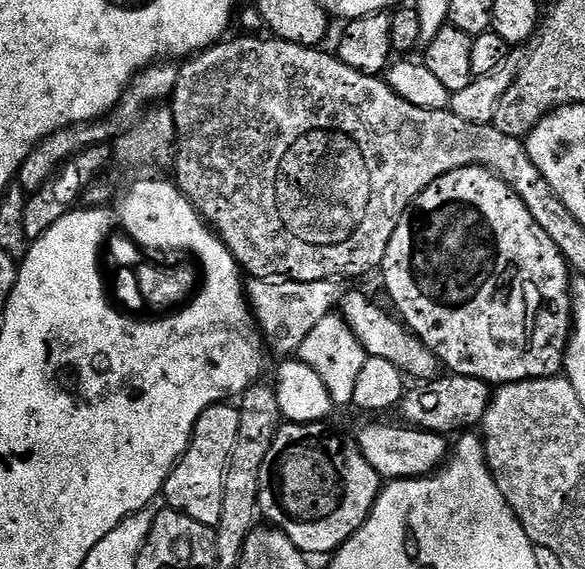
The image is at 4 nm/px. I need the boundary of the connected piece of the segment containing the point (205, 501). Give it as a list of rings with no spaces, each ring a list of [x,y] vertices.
[[[228,402],[211,404],[198,418],[192,431],[192,437],[187,450],[180,456],[172,468],[172,473],[166,478],[162,493],[163,503],[175,512],[194,518],[194,522],[202,522],[207,528],[215,529],[216,523],[222,518],[222,486],[226,486],[226,466],[230,462],[230,454],[234,450],[234,442],[238,442],[240,426],[240,409]]]

